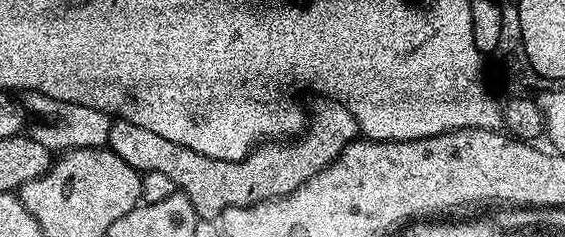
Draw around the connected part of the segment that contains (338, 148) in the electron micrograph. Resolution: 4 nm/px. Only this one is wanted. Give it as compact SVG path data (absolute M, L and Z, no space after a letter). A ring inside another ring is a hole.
M317 95L307 105L307 128L303 135L282 143L270 139L258 144L241 161L224 161L199 155L191 147L171 143L147 127L132 125L129 121L114 120L110 127L108 148L112 149L123 163L144 175L151 171L163 171L177 184L178 190L191 199L198 218L220 218L221 212L229 207L257 205L274 197L286 197L293 193L307 179L323 171L352 143L358 140L359 130L355 115L347 111L343 103L334 97Z

